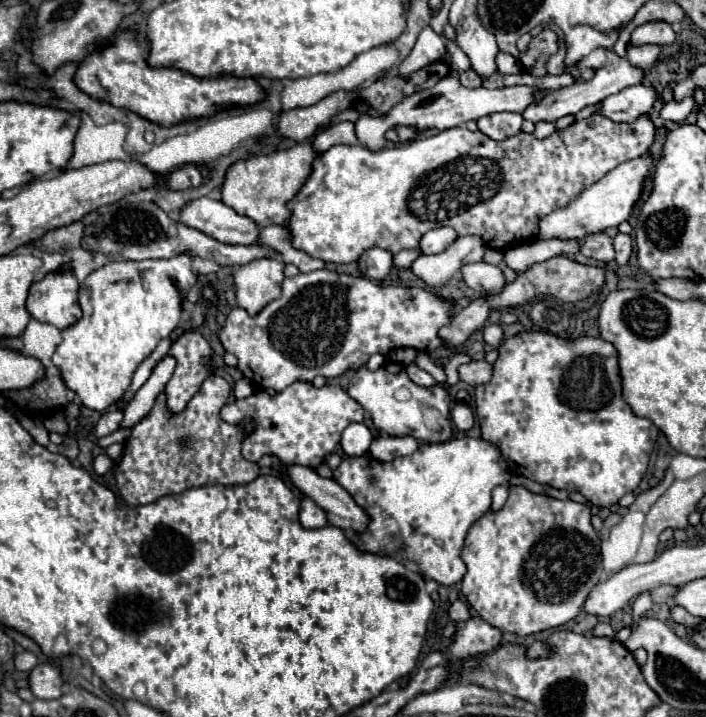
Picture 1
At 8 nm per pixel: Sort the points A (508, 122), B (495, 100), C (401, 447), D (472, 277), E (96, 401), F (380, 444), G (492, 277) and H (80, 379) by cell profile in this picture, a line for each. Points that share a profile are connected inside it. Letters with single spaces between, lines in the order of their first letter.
A
B
C F
D G
E H

